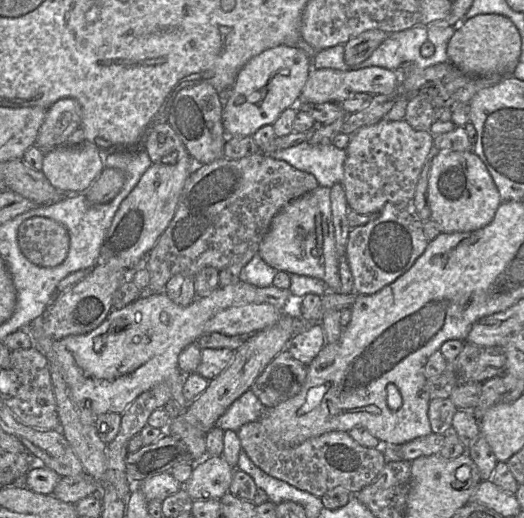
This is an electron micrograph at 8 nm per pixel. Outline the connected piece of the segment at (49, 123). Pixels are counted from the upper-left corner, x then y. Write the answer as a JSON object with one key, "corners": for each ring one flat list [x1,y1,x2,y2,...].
{"corners":[[62,98,46,112,35,145,42,151,50,151,66,145,67,139,81,127,82,107,74,98]]}

